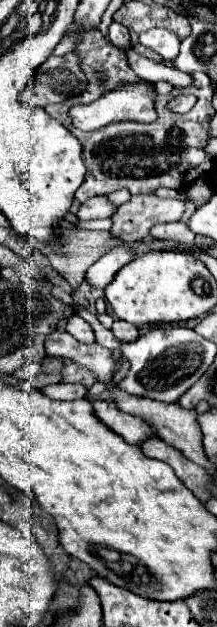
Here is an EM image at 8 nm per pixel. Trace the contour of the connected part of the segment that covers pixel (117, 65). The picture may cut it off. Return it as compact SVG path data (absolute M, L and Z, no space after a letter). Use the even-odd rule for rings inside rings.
M94 28L94 30L86 30L86 32L80 36L80 40L78 40L74 52L80 56L80 68L82 68L84 74L86 74L86 88L82 90L82 94L72 96L70 100L66 100L66 102L62 102L62 104L48 104L48 106L44 106L44 110L46 110L52 118L56 118L58 122L62 122L68 130L72 128L70 118L68 118L70 106L74 106L74 104L78 104L78 102L92 102L92 100L96 100L98 96L106 94L104 90L108 90L108 88L114 90L114 86L124 86L126 82L128 82L128 84L138 84L138 82L142 82L142 78L138 78L138 74L128 66L126 54L124 54L122 50L114 48L114 46L102 36L102 32L96 30L96 28ZM98 72L104 72L104 74L108 76L108 80L106 80L104 86L100 86L98 80L96 80L96 74L98 74Z

